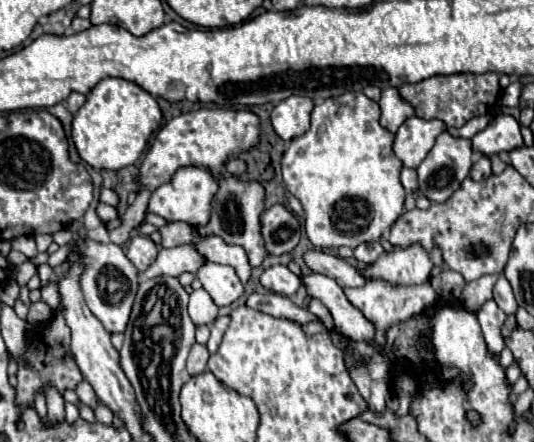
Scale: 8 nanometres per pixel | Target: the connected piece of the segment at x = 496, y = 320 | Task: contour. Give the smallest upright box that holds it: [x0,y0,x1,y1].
[477,299,505,353]

